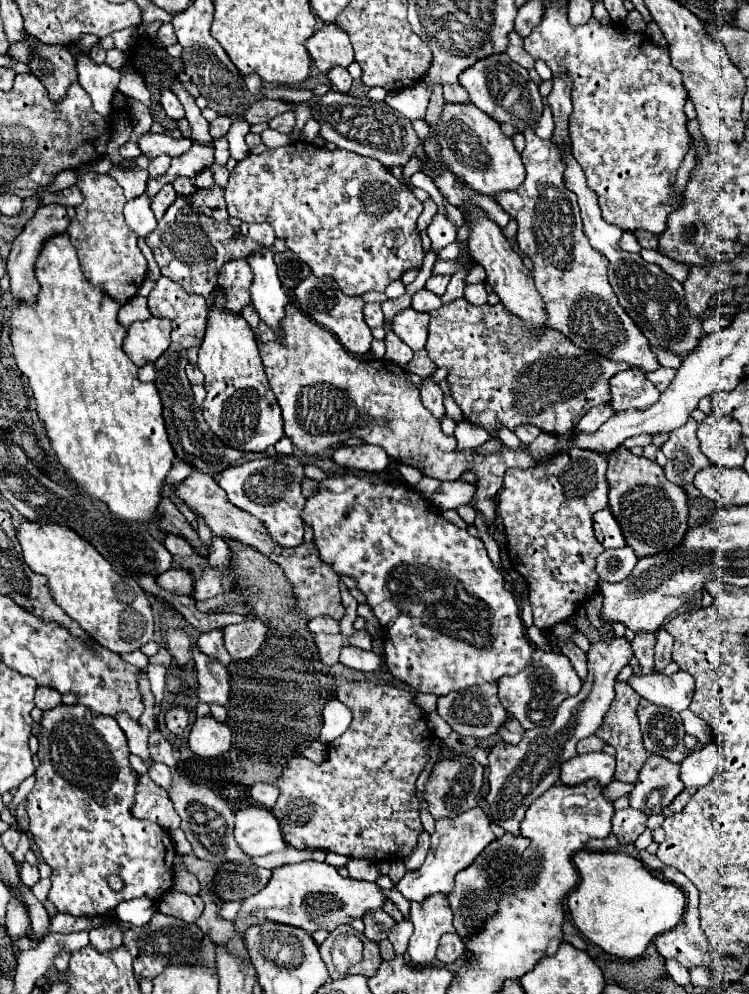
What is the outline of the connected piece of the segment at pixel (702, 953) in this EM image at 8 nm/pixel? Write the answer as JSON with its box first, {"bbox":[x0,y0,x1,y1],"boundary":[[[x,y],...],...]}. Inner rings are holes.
{"bbox":[656,867,712,969],"boundary":[[[662,867],[656,871],[664,881],[670,881],[674,885],[678,885],[684,895],[686,895],[686,909],[684,909],[684,915],[682,915],[682,921],[670,929],[668,933],[662,933],[656,937],[656,949],[658,953],[664,957],[664,959],[674,959],[678,961],[682,967],[686,969],[692,969],[692,967],[702,967],[702,969],[708,969],[708,959],[712,959],[712,947],[708,947],[708,939],[704,939],[704,931],[700,929],[700,919],[698,919],[698,891],[696,887],[688,881],[688,877],[684,877],[680,871],[676,871],[674,867]]]}

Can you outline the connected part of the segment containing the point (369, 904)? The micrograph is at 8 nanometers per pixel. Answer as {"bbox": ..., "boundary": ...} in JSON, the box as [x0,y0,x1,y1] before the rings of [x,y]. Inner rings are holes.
{"bbox":[234,861,386,935],"boundary":[[[318,861],[290,863],[272,869],[272,877],[262,891],[244,899],[242,911],[234,919],[236,931],[244,935],[246,927],[262,919],[272,919],[276,923],[288,923],[302,927],[310,933],[318,929],[334,931],[338,925],[348,925],[354,919],[362,919],[368,911],[382,909],[386,895],[378,883],[358,881],[352,877],[342,877],[332,865]],[[256,915],[256,917],[252,917]]]}

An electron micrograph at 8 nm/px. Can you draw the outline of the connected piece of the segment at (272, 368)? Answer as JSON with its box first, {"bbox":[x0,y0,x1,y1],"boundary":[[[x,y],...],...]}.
{"bbox":[256,303,540,525],"boundary":[[[288,303],[286,307],[286,315],[280,321],[280,331],[284,335],[284,339],[276,341],[276,333],[272,333],[272,329],[260,321],[258,329],[256,329],[256,343],[260,349],[260,357],[264,363],[264,371],[268,375],[270,387],[278,399],[278,405],[282,409],[282,417],[284,417],[284,431],[290,437],[290,441],[304,453],[310,455],[322,455],[328,449],[334,449],[332,445],[342,445],[346,439],[350,437],[358,437],[364,439],[366,443],[372,445],[380,445],[394,461],[416,467],[420,473],[434,477],[434,479],[458,479],[464,471],[474,471],[478,475],[476,481],[476,509],[484,515],[484,521],[490,525],[494,521],[494,499],[498,489],[502,487],[502,477],[506,473],[506,469],[510,467],[532,467],[536,463],[540,463],[538,459],[532,459],[526,451],[514,451],[514,449],[502,449],[502,453],[492,453],[492,455],[478,455],[474,453],[474,449],[456,453],[456,439],[454,437],[446,437],[440,429],[440,421],[436,421],[436,417],[422,405],[420,401],[420,391],[416,389],[416,385],[410,381],[408,373],[388,361],[372,361],[372,359],[360,359],[352,353],[348,353],[342,343],[324,327],[320,327],[316,321],[308,319],[304,315],[304,311],[300,311],[300,307],[296,307],[296,303]]]}

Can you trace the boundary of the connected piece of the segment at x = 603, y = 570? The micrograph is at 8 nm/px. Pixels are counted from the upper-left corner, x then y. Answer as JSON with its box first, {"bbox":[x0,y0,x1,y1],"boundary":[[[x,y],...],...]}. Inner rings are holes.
{"bbox":[596,545,638,583],"boundary":[[[628,545],[620,547],[620,549],[604,549],[596,557],[596,573],[598,573],[600,581],[620,583],[620,581],[628,579],[636,561],[638,561],[638,557],[632,551],[632,547],[628,547]]]}

